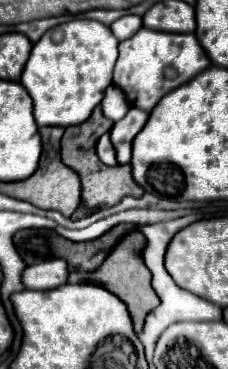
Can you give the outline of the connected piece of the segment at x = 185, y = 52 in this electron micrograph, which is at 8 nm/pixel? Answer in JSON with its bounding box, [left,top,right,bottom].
[114,27,210,111]

